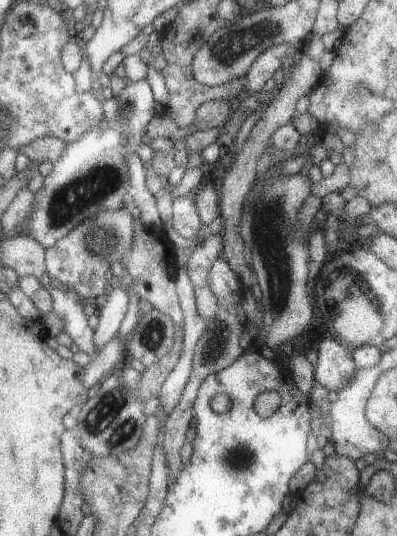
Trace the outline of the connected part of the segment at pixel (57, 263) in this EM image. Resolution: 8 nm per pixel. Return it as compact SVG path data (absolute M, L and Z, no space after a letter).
M123 207L115 211L101 211L93 219L83 221L77 225L71 233L65 235L63 241L55 243L53 247L47 247L45 251L45 273L63 287L63 291L79 295L85 299L97 299L103 293L109 293L109 269L111 263L123 263L131 237L133 237L135 219L129 215L129 211Z

